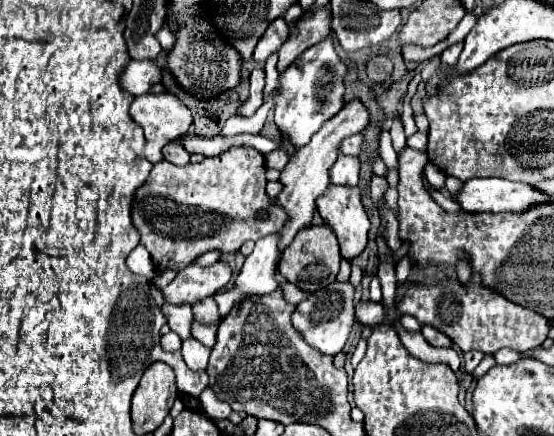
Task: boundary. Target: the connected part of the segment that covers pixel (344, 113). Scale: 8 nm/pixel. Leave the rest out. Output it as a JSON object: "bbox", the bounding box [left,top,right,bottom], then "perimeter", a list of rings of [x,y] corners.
{"bbox":[275,99,369,253],"perimeter":[[[355,99],[349,105],[345,105],[337,115],[327,119],[321,125],[321,129],[311,137],[309,145],[297,149],[297,153],[289,159],[289,163],[285,165],[285,169],[281,171],[281,177],[279,177],[279,181],[283,183],[283,191],[275,199],[275,203],[279,207],[283,207],[287,213],[287,221],[277,233],[279,235],[279,253],[283,253],[291,245],[291,241],[299,229],[311,225],[311,219],[315,213],[315,199],[329,187],[329,169],[331,169],[333,161],[339,157],[341,139],[361,133],[367,127],[367,123],[369,123],[367,109],[361,101]]]}

